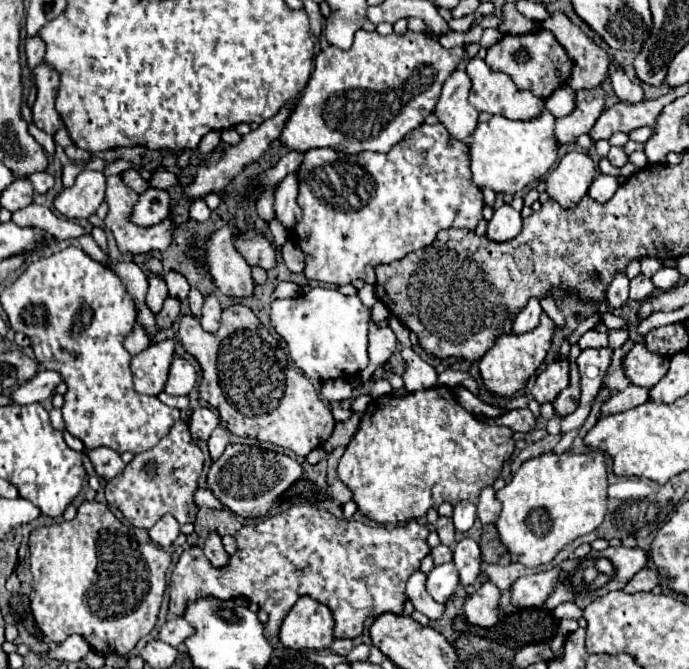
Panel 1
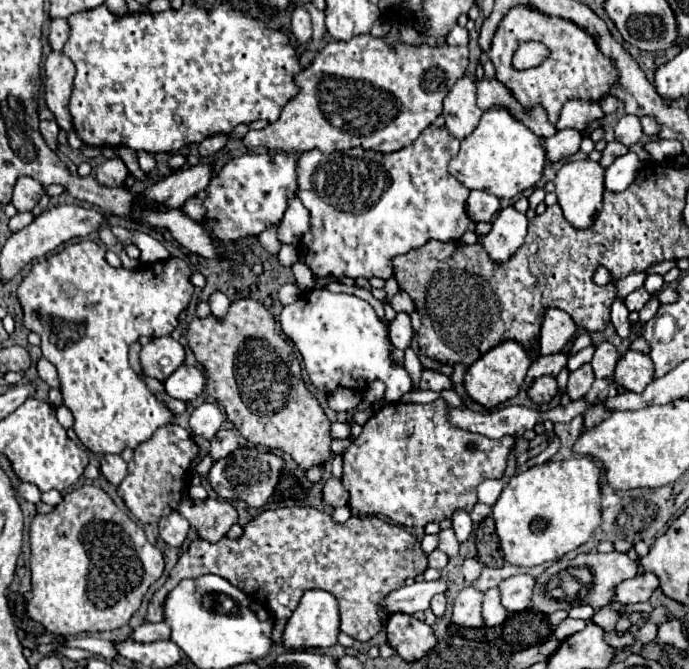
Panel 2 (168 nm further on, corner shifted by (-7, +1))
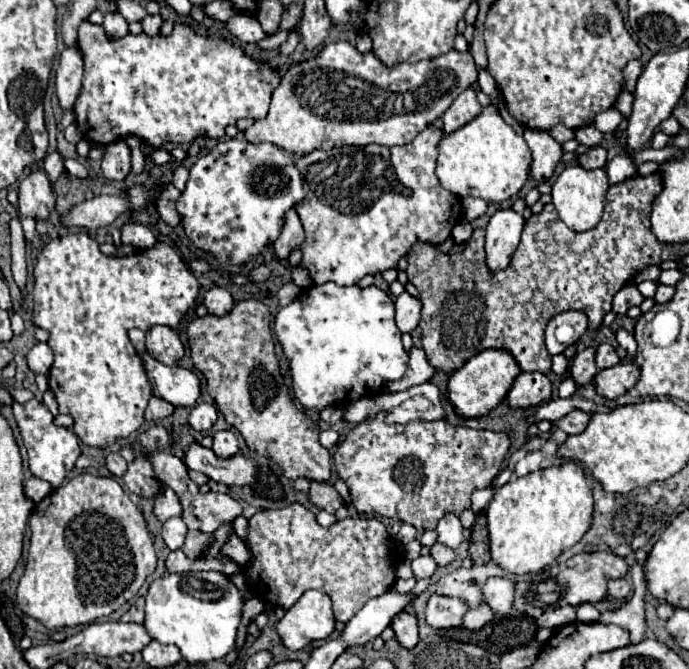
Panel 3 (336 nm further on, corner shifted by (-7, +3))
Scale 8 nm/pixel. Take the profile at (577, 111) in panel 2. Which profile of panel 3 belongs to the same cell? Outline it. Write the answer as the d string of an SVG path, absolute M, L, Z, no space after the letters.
M610 108L606 112L600 112L594 120L594 126L600 130L600 132L614 132L618 128L618 124L624 120L624 116L620 114L620 110L616 108Z

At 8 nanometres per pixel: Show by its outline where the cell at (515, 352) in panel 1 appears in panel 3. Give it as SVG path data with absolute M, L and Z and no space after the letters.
M484 350L474 358L470 358L460 370L452 372L448 380L448 400L454 406L456 414L464 418L486 416L492 408L496 408L506 398L518 374L520 368L506 350Z

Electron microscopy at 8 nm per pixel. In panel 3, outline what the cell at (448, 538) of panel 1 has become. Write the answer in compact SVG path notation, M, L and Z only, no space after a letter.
M434 544L432 548L432 558L434 558L434 562L438 564L438 566L448 566L448 564L452 564L452 560L454 560L454 550L452 548L446 548L444 544Z

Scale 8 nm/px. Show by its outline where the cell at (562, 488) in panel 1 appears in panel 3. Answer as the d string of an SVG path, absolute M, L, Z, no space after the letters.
M562 462L560 466L536 470L528 476L516 478L502 488L498 488L488 504L488 536L490 536L490 556L500 568L510 574L536 574L548 568L564 550L574 546L590 528L592 522L592 490L588 488L582 466L576 462Z

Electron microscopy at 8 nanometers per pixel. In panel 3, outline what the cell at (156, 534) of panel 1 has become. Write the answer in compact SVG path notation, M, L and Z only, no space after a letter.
M170 518L168 522L162 524L162 538L170 550L182 548L186 532L188 532L188 528L180 518Z

